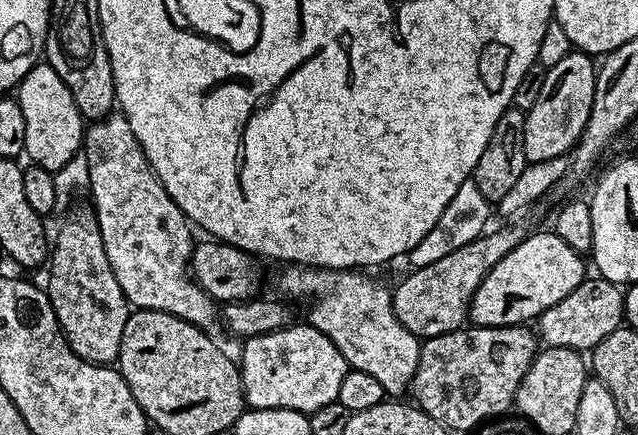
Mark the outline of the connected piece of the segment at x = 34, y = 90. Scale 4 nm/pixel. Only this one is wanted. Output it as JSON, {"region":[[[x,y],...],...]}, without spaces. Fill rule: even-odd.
{"region":[[[39,62],[16,89],[16,99],[26,121],[25,155],[29,161],[53,172],[61,169],[83,145],[86,129],[74,98],[62,78],[47,62]]]}

